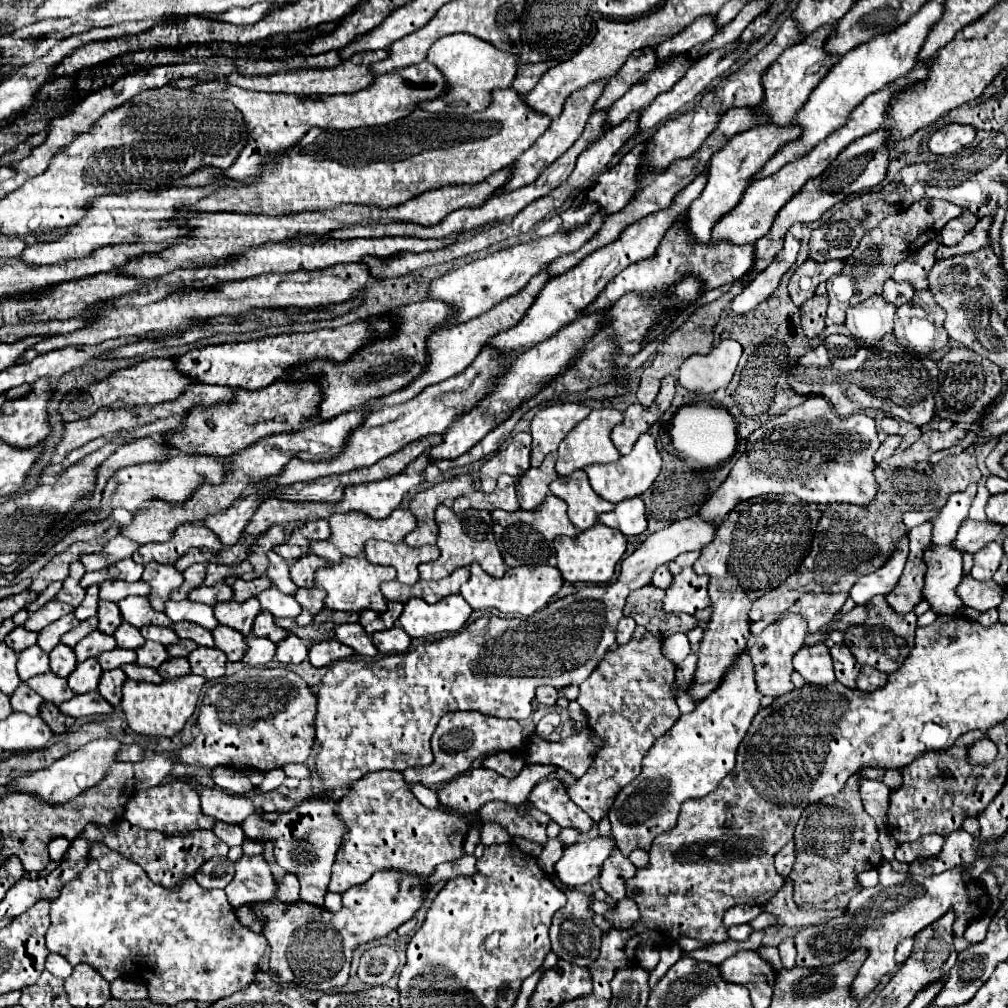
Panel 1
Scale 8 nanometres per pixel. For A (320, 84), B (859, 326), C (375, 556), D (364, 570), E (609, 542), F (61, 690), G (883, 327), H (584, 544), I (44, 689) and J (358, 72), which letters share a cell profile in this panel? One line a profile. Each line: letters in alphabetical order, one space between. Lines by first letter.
A J
B G
C
D
E H
F I

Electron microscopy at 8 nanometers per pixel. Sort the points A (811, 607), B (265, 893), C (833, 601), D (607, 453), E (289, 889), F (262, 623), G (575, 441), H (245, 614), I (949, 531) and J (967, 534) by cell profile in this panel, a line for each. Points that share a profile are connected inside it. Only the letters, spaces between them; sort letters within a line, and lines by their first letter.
A C
B
D G
E
F
H
I
J

